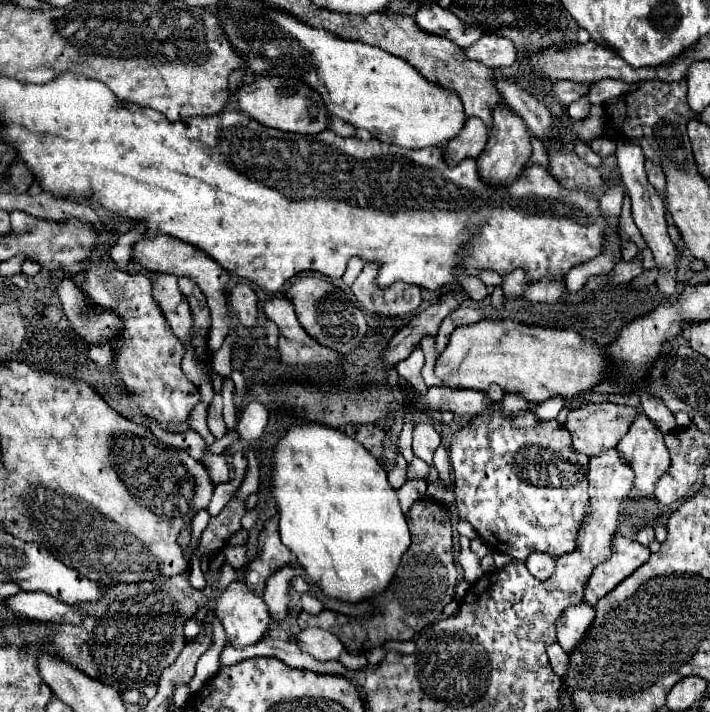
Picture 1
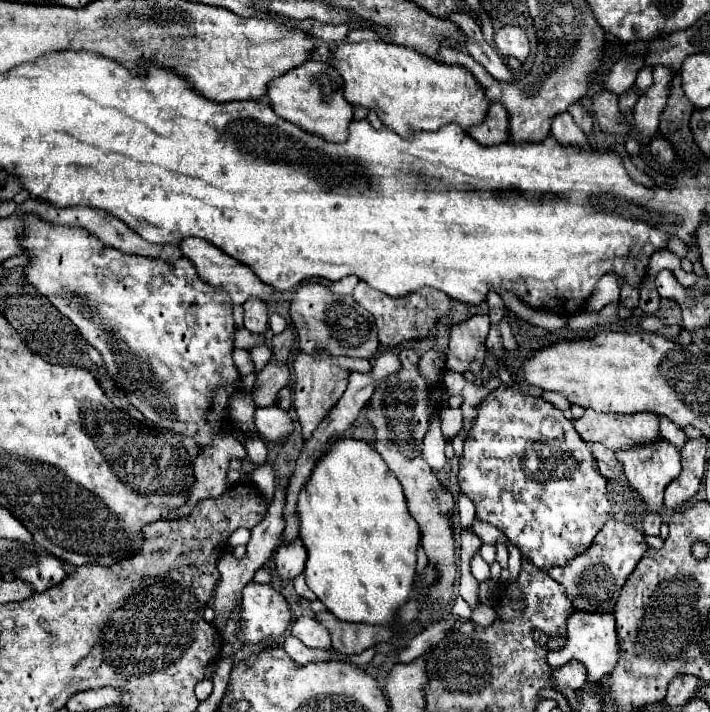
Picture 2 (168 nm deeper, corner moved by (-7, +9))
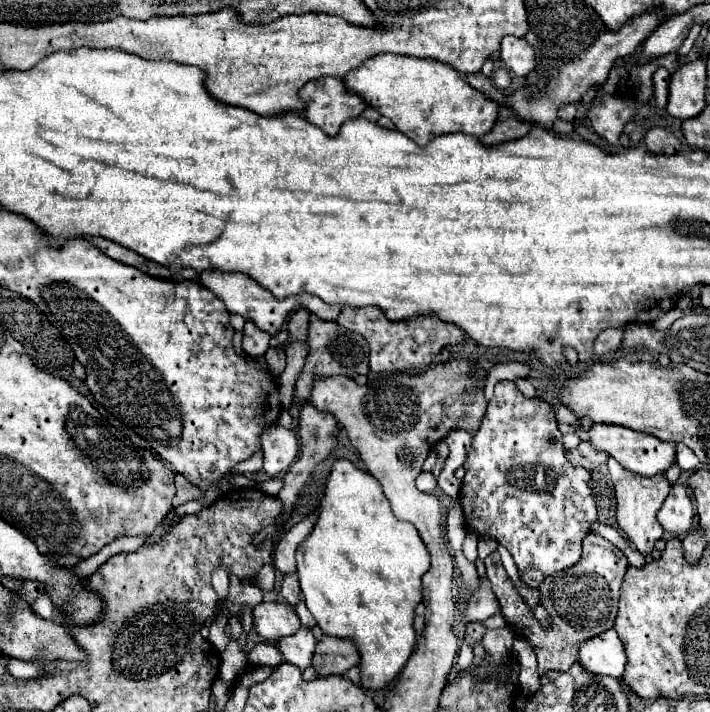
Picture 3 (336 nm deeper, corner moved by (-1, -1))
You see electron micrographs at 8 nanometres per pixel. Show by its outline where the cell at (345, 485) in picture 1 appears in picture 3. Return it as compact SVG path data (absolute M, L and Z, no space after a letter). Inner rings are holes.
M350 461L334 463L326 493L318 507L318 521L296 551L300 587L308 611L314 615L318 627L338 639L350 639L360 653L360 685L368 691L386 689L402 671L404 663L416 647L414 611L422 601L422 575L430 567L430 555L412 523L394 517L388 499L380 491L380 483L372 475L356 469Z

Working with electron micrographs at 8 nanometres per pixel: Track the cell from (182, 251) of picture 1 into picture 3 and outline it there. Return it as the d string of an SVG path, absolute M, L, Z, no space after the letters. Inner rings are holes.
M206 271L204 275L200 275L200 283L204 287L208 287L218 299L222 299L230 313L242 315L244 319L252 321L256 327L270 333L272 337L278 335L278 331L282 329L288 313L294 309L292 301L288 301L288 299L278 301L274 295L270 295L270 291L266 291L254 279L248 279L248 275L242 275L242 273L224 273L224 275L220 275L220 271Z

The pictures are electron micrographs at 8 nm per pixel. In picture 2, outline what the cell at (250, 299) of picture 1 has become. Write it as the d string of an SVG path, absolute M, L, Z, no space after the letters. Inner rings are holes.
M248 299L244 305L244 327L252 333L264 333L268 329L268 309L262 299Z

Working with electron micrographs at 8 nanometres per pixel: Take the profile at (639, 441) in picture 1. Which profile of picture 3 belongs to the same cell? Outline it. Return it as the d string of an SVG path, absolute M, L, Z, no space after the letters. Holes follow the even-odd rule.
M608 459L608 471L614 483L614 491L616 491L616 523L618 527L624 531L626 539L644 555L648 557L654 549L654 543L658 539L664 537L664 529L656 519L658 509L662 507L668 491L670 491L670 483L664 479L664 475L654 475L654 477L642 477L636 475L628 469L624 469L616 459Z

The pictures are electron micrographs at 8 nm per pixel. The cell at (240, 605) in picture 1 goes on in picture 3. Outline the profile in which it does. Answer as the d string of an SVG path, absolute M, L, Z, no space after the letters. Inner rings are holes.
M260 603L254 607L254 631L266 641L278 641L294 635L300 629L300 619L288 603Z

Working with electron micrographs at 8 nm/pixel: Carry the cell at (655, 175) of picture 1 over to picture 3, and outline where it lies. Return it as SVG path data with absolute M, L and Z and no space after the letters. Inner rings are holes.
M652 127L646 133L644 143L646 143L648 151L652 151L652 153L670 153L672 155L680 149L678 139L668 129L662 129L662 127Z

